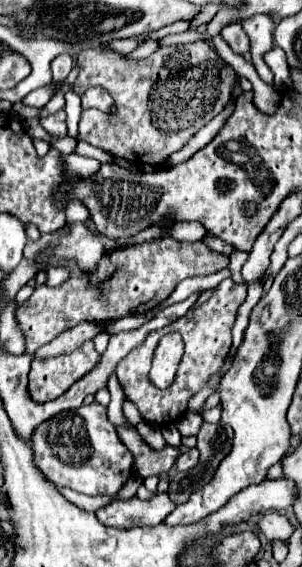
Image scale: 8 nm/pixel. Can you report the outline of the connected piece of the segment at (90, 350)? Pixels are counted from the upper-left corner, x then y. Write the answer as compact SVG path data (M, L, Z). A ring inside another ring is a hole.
M85 341L71 353L39 359L33 357L29 371L29 397L35 403L47 403L61 397L75 381L91 373L99 363L99 353L95 351L93 341Z

